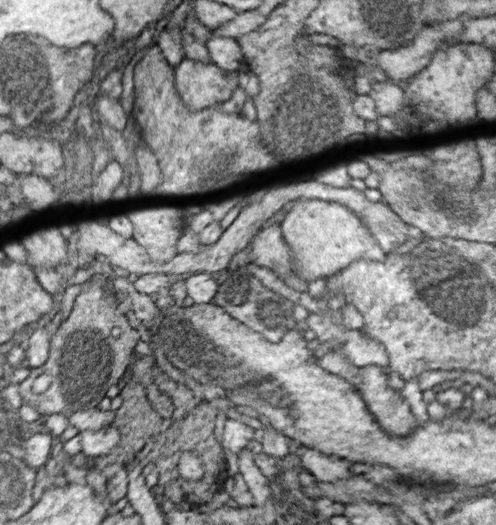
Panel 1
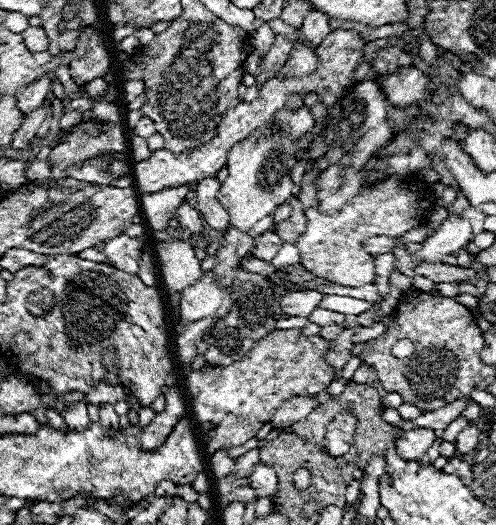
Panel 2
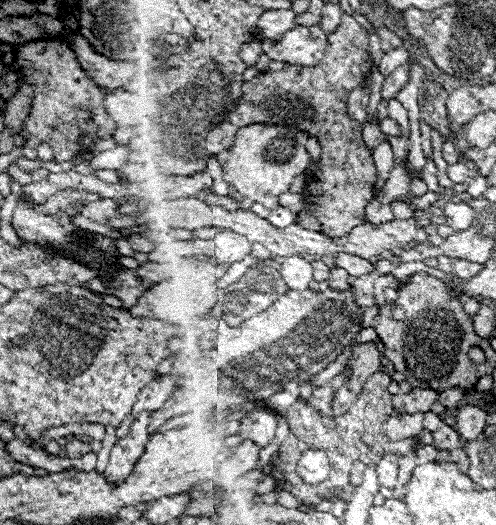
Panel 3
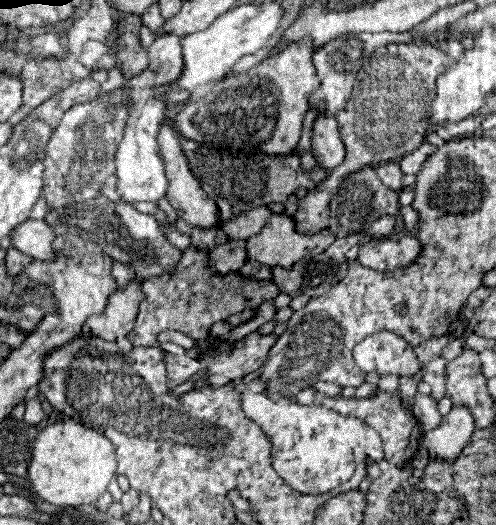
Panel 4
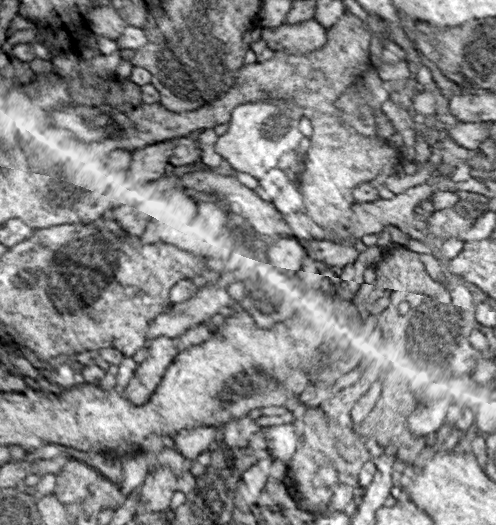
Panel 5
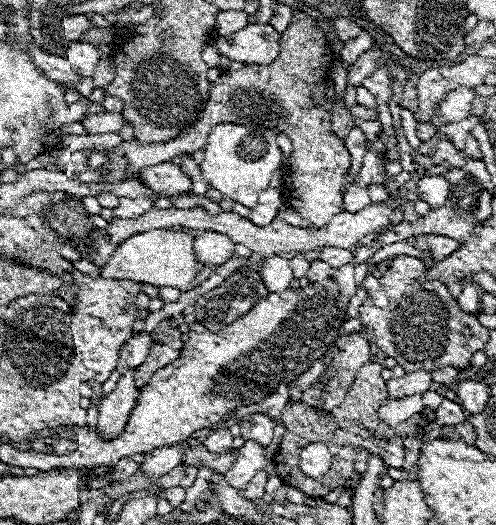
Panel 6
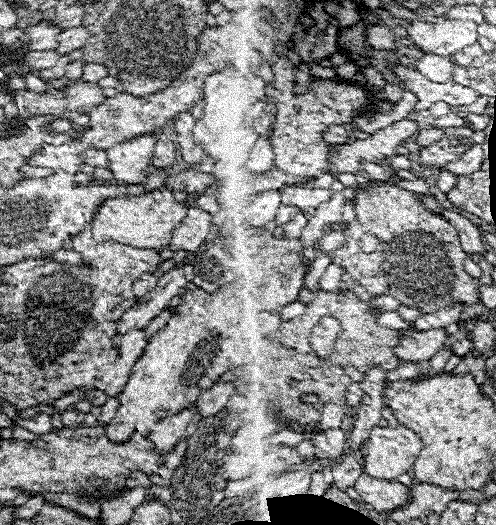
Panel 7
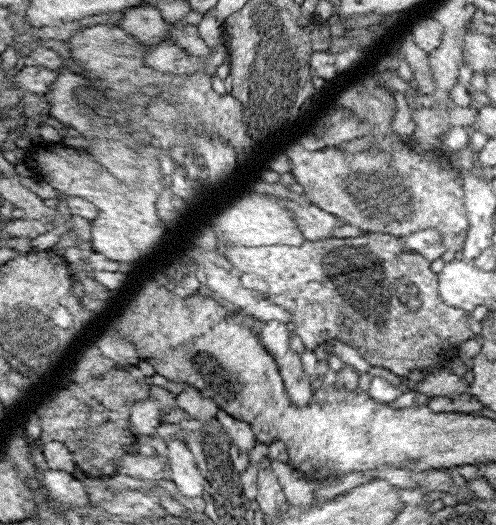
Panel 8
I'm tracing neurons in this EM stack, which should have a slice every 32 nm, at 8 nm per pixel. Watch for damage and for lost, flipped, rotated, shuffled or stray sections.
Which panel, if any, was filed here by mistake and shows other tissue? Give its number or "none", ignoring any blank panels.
4

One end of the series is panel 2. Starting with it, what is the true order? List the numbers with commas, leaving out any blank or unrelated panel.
2, 8, 7, 5, 1, 3, 6

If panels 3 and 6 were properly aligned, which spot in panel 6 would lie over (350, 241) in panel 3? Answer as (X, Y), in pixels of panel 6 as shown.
(330, 232)

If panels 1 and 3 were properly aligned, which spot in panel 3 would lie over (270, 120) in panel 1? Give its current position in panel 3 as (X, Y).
(229, 82)

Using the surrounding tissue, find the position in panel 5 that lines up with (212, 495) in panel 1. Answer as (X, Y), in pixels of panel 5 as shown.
(300, 502)

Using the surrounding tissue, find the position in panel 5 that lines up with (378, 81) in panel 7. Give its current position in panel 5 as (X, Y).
(411, 142)

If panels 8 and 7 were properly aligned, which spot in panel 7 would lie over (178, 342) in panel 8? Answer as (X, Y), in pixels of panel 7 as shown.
(222, 331)

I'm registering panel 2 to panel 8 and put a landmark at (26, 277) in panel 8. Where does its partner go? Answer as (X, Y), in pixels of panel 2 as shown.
(442, 318)

